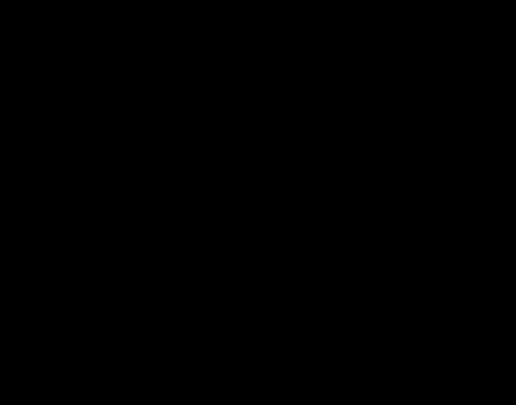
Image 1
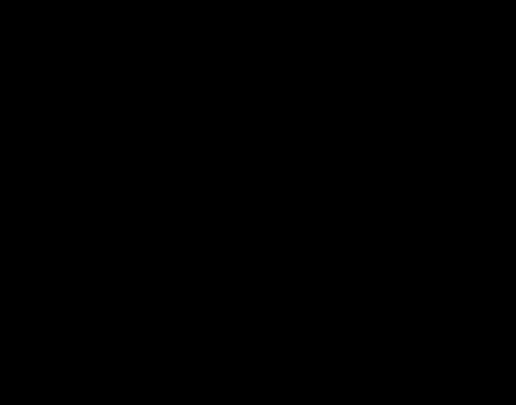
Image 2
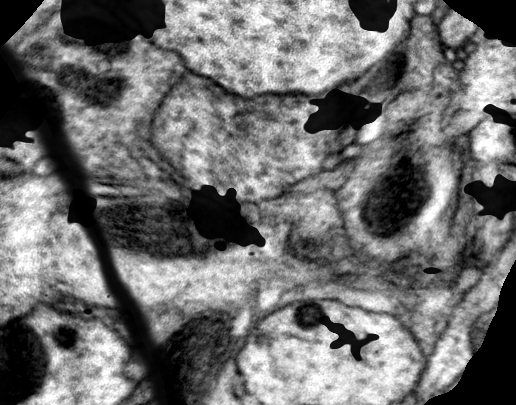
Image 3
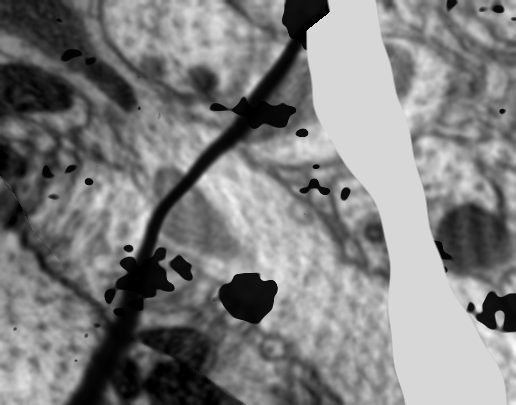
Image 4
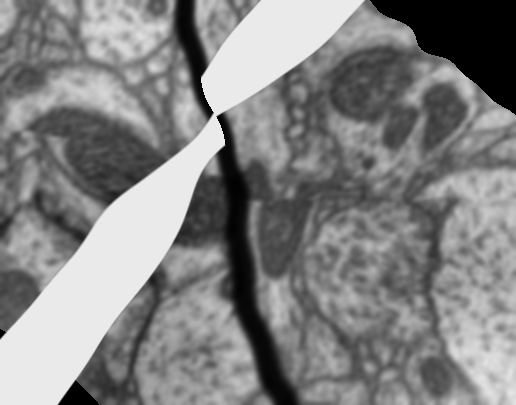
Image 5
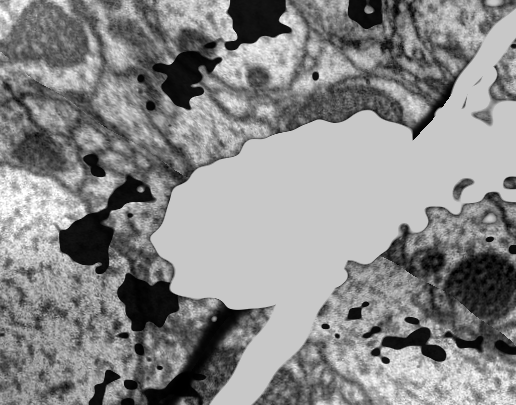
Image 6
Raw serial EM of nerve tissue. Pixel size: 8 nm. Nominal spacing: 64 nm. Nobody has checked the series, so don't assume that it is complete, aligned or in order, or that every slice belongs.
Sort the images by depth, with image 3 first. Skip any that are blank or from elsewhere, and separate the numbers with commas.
3, 6, 4, 5

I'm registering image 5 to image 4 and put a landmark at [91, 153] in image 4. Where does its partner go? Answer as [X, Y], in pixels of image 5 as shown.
[350, 349]

